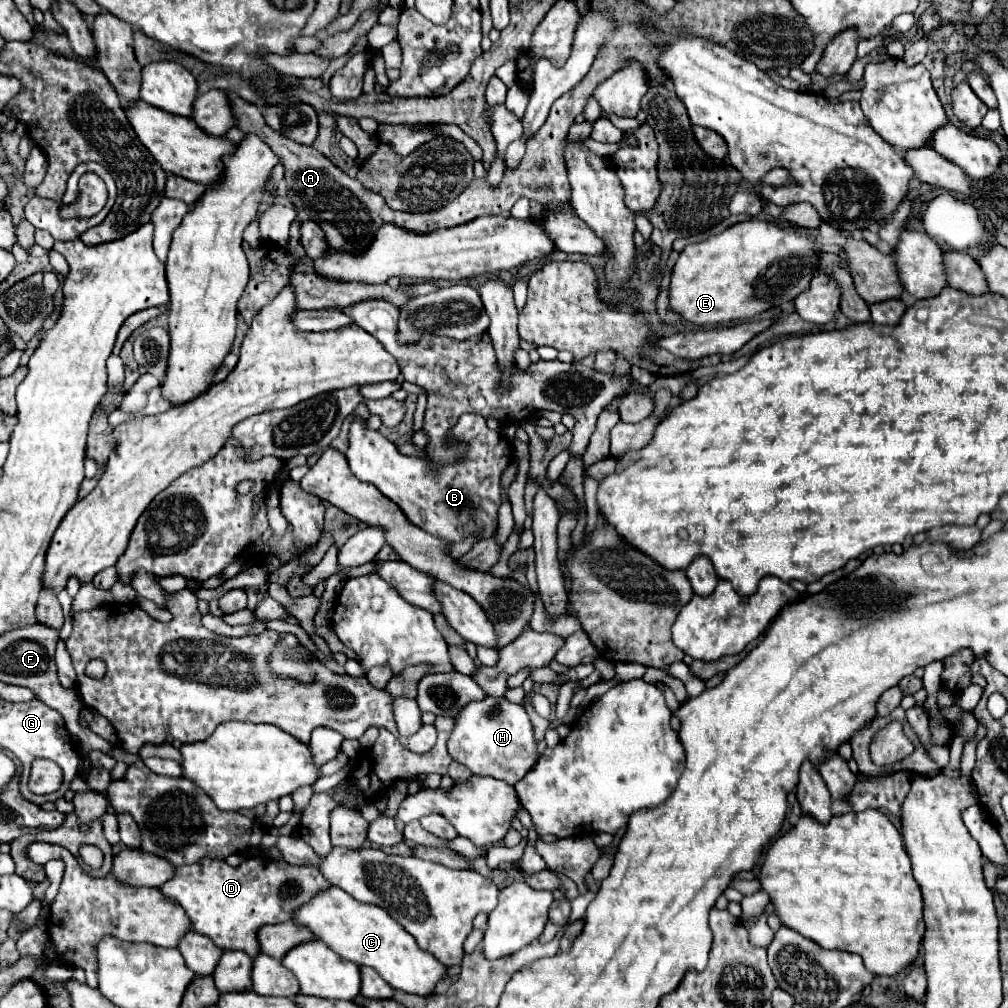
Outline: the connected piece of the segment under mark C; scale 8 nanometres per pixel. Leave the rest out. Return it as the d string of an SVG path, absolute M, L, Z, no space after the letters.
M337 886L321 892L305 908L297 910L295 922L307 926L343 960L377 970L393 990L429 998L435 994L435 986L447 976L447 966L435 960L429 952L423 952L413 936L409 936L409 932L405 932L405 928L401 928L383 908L361 904Z

